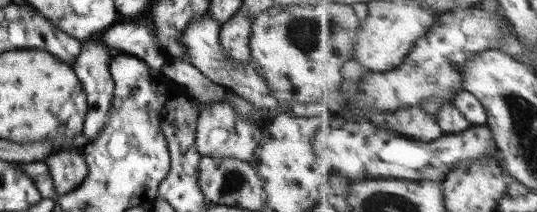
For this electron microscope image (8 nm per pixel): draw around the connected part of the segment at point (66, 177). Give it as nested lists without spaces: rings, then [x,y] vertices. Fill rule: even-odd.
[[[82,148],[60,150],[56,154],[50,154],[44,163],[48,166],[56,196],[76,188],[87,175],[87,164]]]

